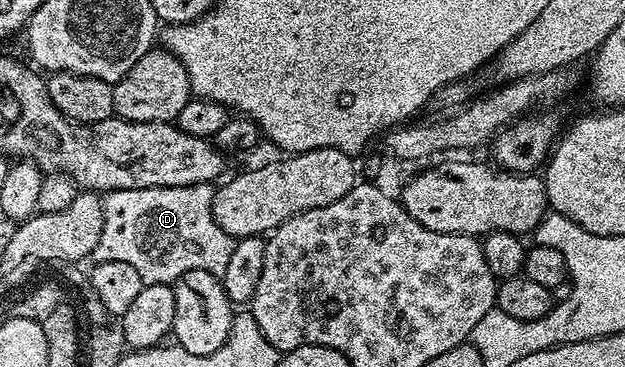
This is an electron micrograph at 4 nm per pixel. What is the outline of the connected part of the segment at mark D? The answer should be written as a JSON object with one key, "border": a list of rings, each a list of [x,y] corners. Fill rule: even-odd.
{"border":[[[201,183],[105,192],[104,229],[96,241],[94,262],[128,261],[140,273],[143,284],[173,284],[188,269],[204,269],[221,277],[228,269],[236,240],[216,225],[212,213],[215,190],[214,183]]]}

